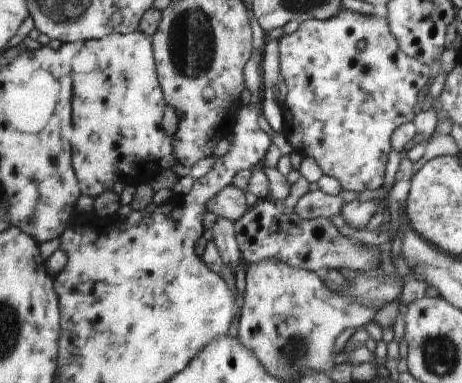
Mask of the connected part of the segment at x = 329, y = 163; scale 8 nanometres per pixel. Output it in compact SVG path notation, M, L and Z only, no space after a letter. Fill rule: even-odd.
M342 9L335 17L326 20L308 19L299 23L298 29L289 35L282 35L279 38L279 71L282 74L284 82L287 82L286 99L282 102L281 113L283 114L285 130L283 134L293 147L302 156L312 157L316 164L320 167L323 174L333 176L340 181L341 188L344 191L354 191L360 193L363 190L378 190L384 184L384 170L388 154L390 154L390 136L394 134L394 130L401 124L413 122L415 117L412 108L418 102L418 92L426 86L428 78L430 78L430 68L424 63L418 62L409 56L406 56L390 32L386 15L382 17L369 17L361 14L352 13L346 9ZM359 40L365 40L366 46L362 50L358 49Z

